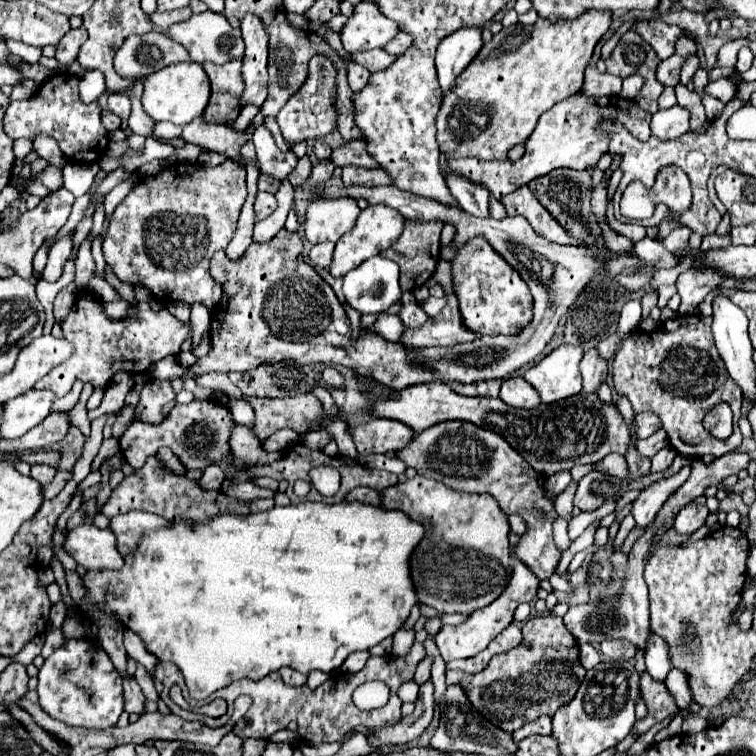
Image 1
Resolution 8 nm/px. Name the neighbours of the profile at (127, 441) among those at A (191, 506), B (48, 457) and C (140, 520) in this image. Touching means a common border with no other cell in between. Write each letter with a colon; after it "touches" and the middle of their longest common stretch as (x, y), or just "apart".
A: touches (144, 462)
B: apart
C: apart

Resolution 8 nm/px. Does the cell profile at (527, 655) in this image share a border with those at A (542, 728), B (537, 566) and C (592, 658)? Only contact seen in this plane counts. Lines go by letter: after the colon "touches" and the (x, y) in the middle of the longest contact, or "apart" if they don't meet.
A: touches (532, 721)
B: apart
C: touches (579, 659)

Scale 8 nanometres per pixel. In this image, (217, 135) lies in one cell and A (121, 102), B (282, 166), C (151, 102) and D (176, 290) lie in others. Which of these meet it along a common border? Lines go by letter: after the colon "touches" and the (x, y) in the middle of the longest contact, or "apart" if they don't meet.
A: apart
B: touches (255, 128)
C: touches (191, 120)
D: touches (234, 159)

